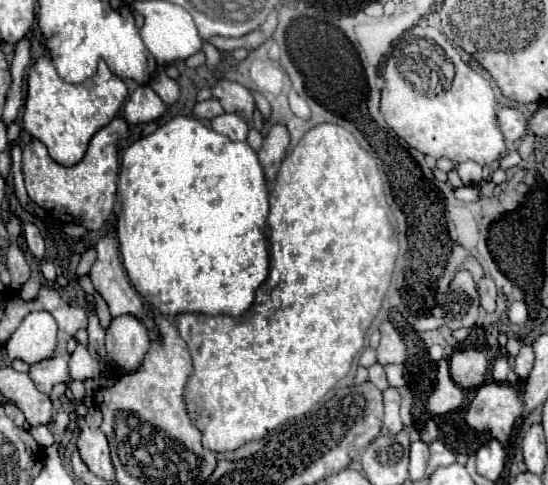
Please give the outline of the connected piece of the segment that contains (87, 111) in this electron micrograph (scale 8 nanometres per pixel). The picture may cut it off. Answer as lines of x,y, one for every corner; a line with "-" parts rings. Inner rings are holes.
42,55
28,69
24,129
48,147
48,153
54,161
70,167
84,157
92,135
104,125
108,125
112,117
118,115
126,97
126,83
120,77
116,77
104,61
98,63
98,71
94,77
82,83
66,83
58,75
52,59
48,55

